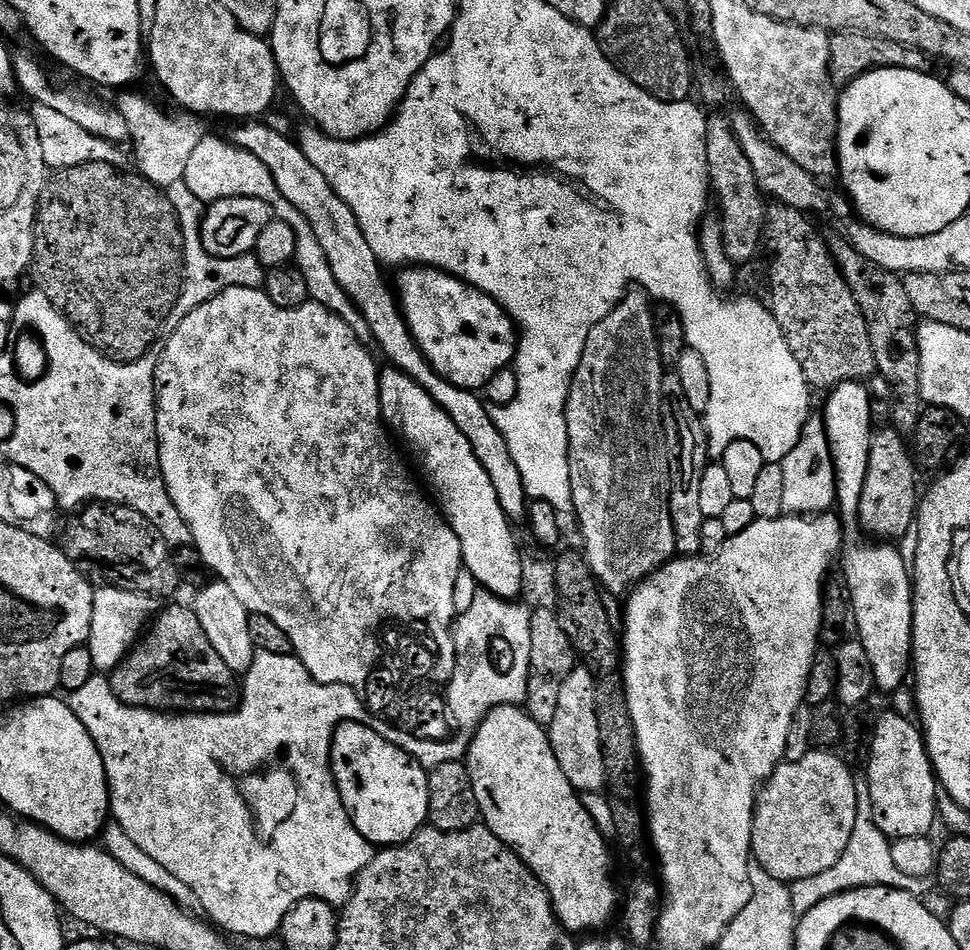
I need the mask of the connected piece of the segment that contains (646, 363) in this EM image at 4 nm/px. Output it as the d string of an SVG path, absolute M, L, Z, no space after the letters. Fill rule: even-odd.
M629 290L614 310L610 310L610 314L606 314L594 330L590 330L564 411L568 431L570 490L584 544L582 555L601 589L617 598L627 597L636 585L677 555L670 518L670 462L660 417L660 391L666 368L660 361L654 316L654 304L648 293Z

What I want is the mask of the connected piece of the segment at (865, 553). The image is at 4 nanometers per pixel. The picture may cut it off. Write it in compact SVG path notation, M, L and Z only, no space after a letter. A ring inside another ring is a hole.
M868 542L865 548L848 548L845 547L842 552L842 564L844 560L844 580L846 585L846 596L850 601L850 616L854 621L856 620L856 632L855 635L862 642L862 646L866 646L866 654L870 658L870 666L874 669L874 678L876 679L877 689L882 693L884 692L896 692L904 684L904 679L909 679L910 669L913 667L914 661L912 659L912 598L914 595L914 576L910 571L910 566L902 558L899 547L896 546L881 546L876 542Z

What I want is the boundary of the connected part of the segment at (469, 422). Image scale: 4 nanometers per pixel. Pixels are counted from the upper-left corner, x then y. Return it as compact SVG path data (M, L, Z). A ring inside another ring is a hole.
M244 122L233 130L230 135L231 143L237 148L244 148L258 162L270 170L270 178L274 178L274 186L278 186L282 198L290 202L310 222L310 230L314 230L314 238L322 245L322 251L326 254L326 262L330 262L330 270L334 270L334 278L338 278L338 284L342 290L352 299L352 305L360 311L362 318L370 322L372 339L375 347L380 347L384 351L387 363L391 367L406 373L466 434L466 442L474 450L478 462L482 462L482 470L490 474L490 482L494 482L494 494L498 494L498 506L506 514L509 522L527 521L528 505L530 503L526 494L526 486L522 486L522 473L518 466L514 466L514 458L510 458L510 450L506 446L506 438L494 426L494 418L489 405L475 391L467 388L459 388L444 380L432 368L432 364L418 346L418 342L412 336L410 326L404 317L404 311L400 309L400 302L397 293L388 285L388 280L384 277L385 269L379 260L376 259L374 250L370 250L370 242L366 242L366 234L358 226L358 218L354 218L354 210L334 194L330 182L326 182L325 176L315 168L310 158L302 154L299 143L288 136L283 136L276 128L267 128L264 122Z

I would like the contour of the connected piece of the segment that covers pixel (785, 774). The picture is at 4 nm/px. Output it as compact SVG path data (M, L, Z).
M809 750L798 762L781 762L756 798L752 827L755 863L775 880L793 882L829 870L850 843L858 815L857 777L832 750Z

